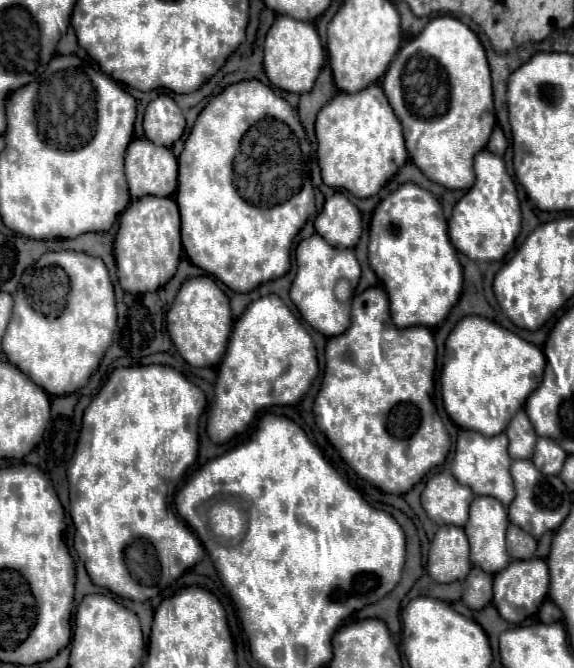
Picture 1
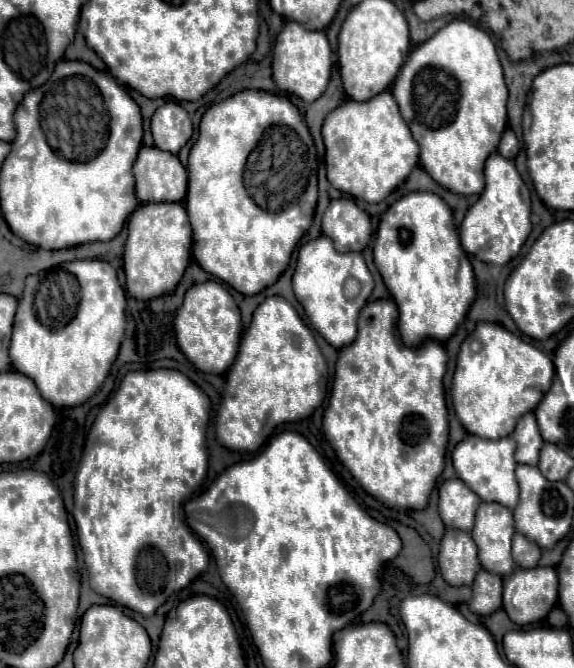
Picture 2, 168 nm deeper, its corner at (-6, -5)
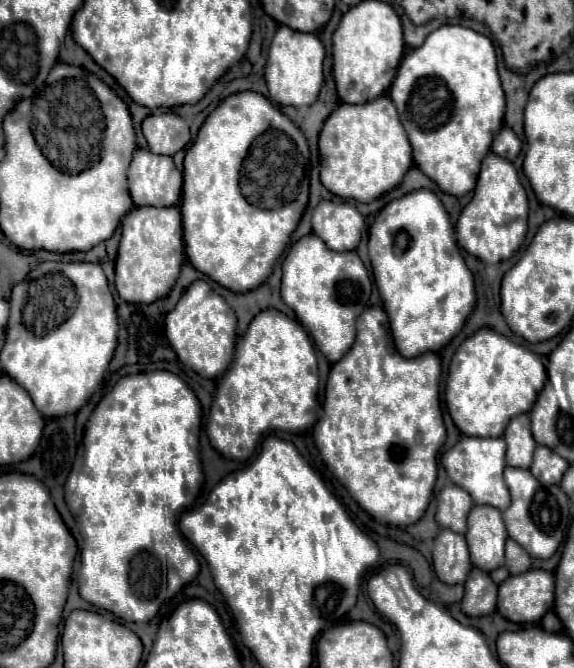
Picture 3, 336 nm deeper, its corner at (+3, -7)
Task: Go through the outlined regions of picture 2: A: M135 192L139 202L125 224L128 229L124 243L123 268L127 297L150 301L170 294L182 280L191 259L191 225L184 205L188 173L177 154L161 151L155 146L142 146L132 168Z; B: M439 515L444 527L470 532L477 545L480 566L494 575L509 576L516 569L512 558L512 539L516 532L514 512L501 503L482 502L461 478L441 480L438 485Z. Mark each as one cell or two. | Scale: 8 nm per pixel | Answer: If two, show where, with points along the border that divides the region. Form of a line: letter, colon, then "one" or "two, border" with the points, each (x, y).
A: two, border (183, 202), (181, 200), (160, 200), (139, 203)
B: two, border (482, 502), (476, 508), (473, 526), (469, 531)

